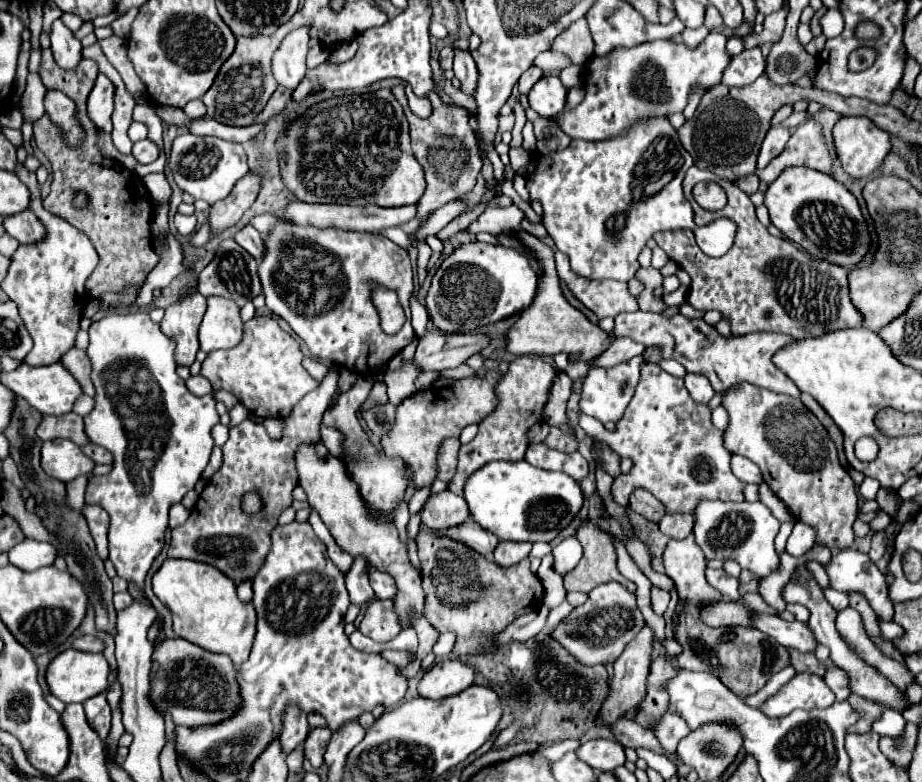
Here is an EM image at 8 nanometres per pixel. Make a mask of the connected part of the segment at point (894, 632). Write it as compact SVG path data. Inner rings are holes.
M878 621L878 624L880 625L882 635L891 641L901 637L904 634L903 628L893 621Z

